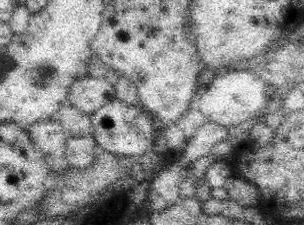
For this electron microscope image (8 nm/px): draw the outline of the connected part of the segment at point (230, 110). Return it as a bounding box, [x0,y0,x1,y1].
[195,66,270,128]

